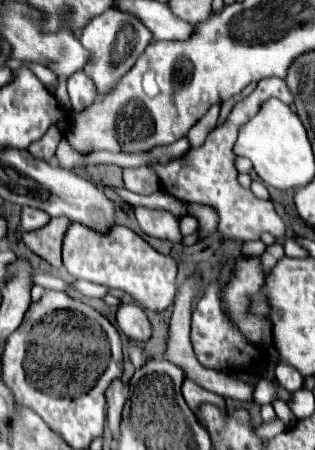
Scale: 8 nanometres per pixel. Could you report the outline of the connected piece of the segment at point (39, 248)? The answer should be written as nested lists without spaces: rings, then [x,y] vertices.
[[[65,216],[51,218],[51,222],[45,228],[39,228],[37,232],[23,232],[23,242],[43,260],[47,260],[51,266],[61,266],[61,244],[67,228],[73,222]]]

